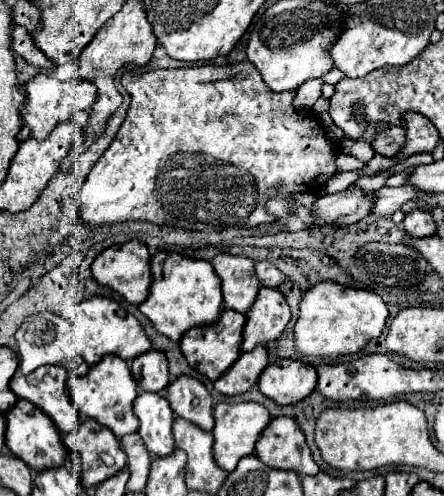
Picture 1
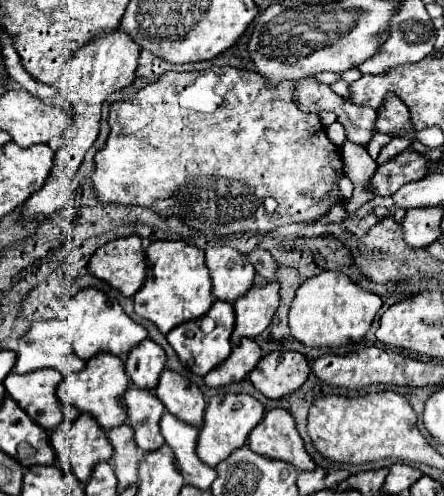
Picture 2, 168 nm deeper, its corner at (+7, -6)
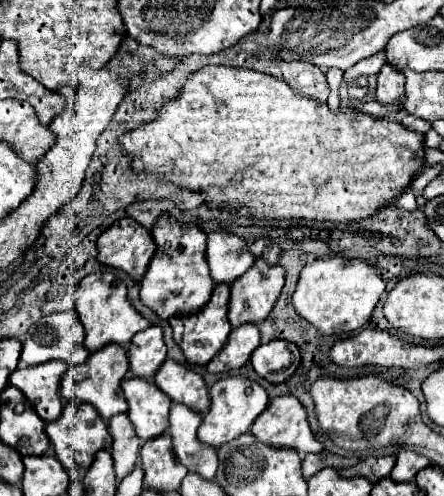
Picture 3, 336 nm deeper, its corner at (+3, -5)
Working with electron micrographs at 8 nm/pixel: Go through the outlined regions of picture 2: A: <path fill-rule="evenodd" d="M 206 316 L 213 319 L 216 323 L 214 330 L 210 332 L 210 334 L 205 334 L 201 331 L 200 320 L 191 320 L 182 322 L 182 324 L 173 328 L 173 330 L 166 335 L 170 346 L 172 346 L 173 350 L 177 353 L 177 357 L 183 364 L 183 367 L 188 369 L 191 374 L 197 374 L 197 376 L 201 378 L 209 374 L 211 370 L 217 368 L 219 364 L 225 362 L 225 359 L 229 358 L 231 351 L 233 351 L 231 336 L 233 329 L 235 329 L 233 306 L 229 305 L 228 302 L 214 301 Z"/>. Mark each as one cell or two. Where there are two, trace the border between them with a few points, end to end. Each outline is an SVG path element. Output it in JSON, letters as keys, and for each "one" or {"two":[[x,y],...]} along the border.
{"A":"one"}

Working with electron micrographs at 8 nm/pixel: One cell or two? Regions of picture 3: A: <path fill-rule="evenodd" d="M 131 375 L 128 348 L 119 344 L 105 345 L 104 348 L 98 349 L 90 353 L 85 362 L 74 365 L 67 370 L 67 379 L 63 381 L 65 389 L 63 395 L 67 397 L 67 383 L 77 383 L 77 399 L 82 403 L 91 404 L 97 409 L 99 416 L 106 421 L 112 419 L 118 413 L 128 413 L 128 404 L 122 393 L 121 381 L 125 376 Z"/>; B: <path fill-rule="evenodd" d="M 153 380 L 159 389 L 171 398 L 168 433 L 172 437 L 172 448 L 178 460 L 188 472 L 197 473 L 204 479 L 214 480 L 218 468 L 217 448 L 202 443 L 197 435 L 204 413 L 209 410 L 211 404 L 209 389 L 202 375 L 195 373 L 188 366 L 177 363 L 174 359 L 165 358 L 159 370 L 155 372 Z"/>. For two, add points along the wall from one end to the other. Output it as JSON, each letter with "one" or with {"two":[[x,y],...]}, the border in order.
{"A":"one","B":{"two":[[172,402],[186,404],[203,414]]}}

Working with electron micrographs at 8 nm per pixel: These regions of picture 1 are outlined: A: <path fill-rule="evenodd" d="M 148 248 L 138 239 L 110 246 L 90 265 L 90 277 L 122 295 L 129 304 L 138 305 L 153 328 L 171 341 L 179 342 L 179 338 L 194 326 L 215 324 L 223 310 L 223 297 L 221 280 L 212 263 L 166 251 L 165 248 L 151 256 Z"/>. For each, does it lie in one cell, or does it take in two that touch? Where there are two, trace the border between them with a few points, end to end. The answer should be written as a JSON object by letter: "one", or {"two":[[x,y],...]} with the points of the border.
{"A":{"two":[[151,256],[149,259],[150,285],[147,295],[139,305]]}}

